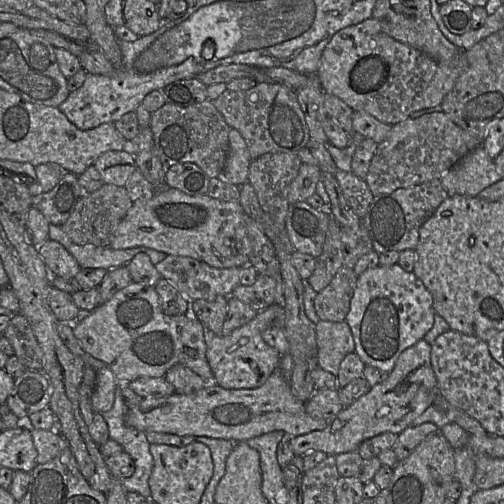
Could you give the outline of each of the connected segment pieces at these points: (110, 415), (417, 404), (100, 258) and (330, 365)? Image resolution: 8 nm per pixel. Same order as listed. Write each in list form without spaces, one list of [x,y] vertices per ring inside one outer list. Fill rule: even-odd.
[[[118,383],[113,407],[101,414],[108,426],[110,439],[120,444],[135,464],[133,475],[121,480],[123,487],[127,492],[137,492],[147,500],[151,500],[149,478],[154,462],[150,453],[150,443],[144,432],[125,424],[128,411],[121,395],[121,384]]]
[[[424,338],[404,350],[395,366],[381,383],[353,404],[341,410],[324,430],[291,437],[290,444],[295,456],[303,457],[309,452],[321,451],[331,456],[358,451],[360,444],[377,435],[391,432],[400,434],[433,404],[438,395],[438,385],[431,364],[431,347]]]
[[[76,243],[63,245],[76,259],[81,268],[103,268],[111,270],[126,266],[135,255],[145,253],[152,264],[156,265],[164,260],[167,254],[146,247],[135,247],[123,250],[115,250],[110,246],[97,247],[94,245],[78,245]]]
[[[320,320],[315,325],[318,366],[337,376],[344,357],[355,351],[350,326],[345,320],[342,322]]]

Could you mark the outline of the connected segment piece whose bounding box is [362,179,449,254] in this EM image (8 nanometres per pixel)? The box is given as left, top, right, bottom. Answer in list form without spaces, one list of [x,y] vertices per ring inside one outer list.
[[[433,179],[410,188],[400,188],[388,194],[374,196],[362,219],[374,251],[382,254],[388,251],[415,250],[421,226],[448,196],[440,179]]]

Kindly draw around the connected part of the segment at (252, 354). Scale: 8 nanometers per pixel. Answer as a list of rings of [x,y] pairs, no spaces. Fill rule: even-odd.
[[[273,304],[259,311],[245,325],[228,335],[206,333],[206,358],[213,373],[213,382],[225,389],[254,389],[262,386],[279,369],[280,353],[262,338],[262,332],[282,318],[282,305]]]

